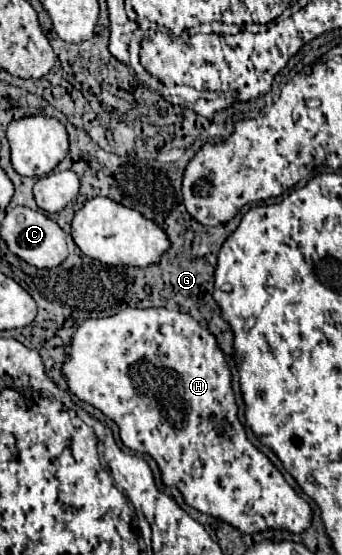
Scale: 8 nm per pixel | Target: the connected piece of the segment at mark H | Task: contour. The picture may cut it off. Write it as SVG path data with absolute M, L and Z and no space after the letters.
M123 307L123 311L105 319L85 319L65 347L65 355L67 361L61 371L69 389L117 423L125 447L151 455L161 469L163 483L177 487L187 505L247 535L269 529L299 535L311 527L311 505L299 497L269 457L247 439L245 427L237 417L233 379L223 349L215 335L193 315L165 307Z

